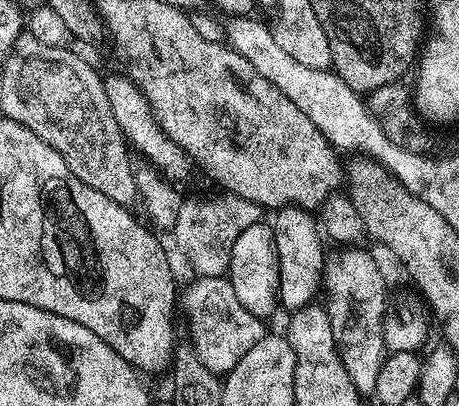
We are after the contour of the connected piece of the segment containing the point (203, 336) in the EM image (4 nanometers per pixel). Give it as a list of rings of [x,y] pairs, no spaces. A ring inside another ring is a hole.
[[[227,276],[196,277],[189,287],[188,294],[183,294],[182,305],[188,308],[188,321],[192,324],[191,344],[196,347],[198,359],[210,367],[218,375],[227,375],[230,370],[266,336],[265,322],[258,315],[250,315],[238,295],[234,295],[234,287]]]

